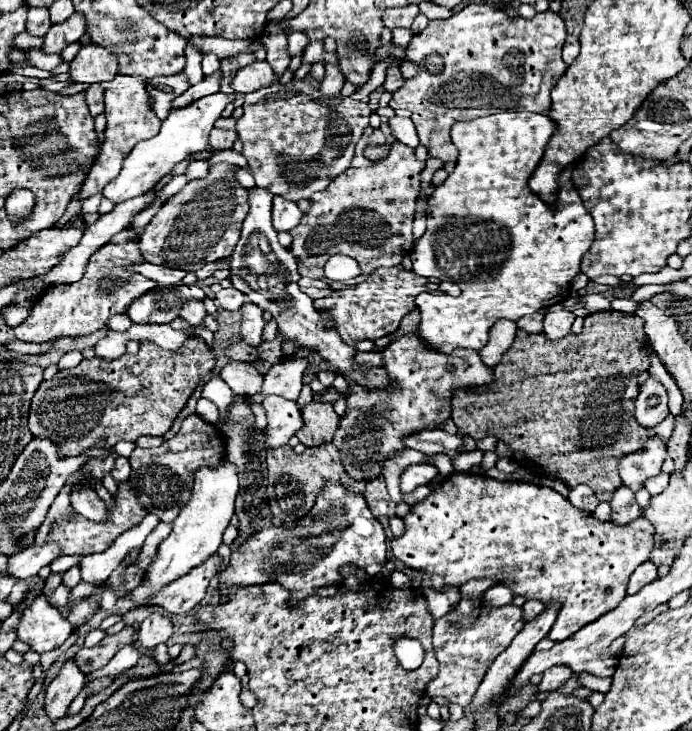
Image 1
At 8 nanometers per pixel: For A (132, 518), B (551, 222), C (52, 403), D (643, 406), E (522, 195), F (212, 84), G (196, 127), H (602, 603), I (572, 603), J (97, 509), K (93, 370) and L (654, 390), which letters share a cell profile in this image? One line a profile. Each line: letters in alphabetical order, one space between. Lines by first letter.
A
B E
C K
D L
F
G
H I
J

